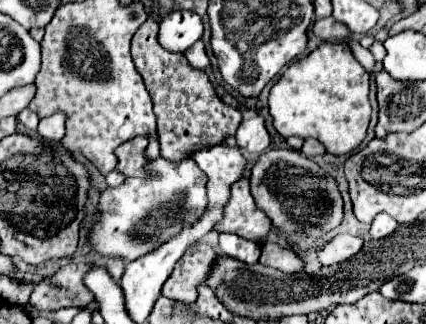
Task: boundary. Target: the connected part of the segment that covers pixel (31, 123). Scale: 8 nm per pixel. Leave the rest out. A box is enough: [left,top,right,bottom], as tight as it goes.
[18,109,40,131]

